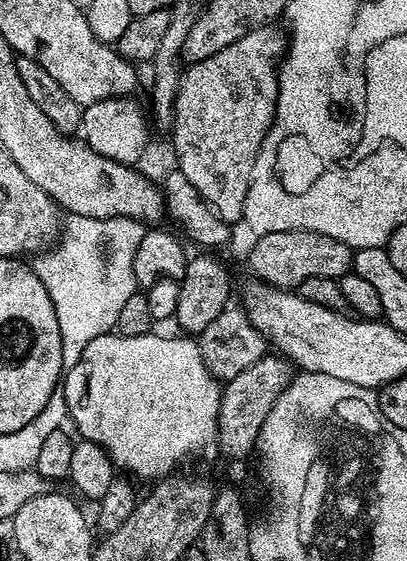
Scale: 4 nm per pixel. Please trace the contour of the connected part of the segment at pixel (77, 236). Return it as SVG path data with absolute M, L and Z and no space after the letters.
M72 213L62 222L57 244L34 258L33 268L37 279L45 283L45 291L49 291L49 299L53 299L53 311L57 311L64 366L75 365L85 347L89 347L97 335L105 335L115 329L121 307L125 307L125 303L129 303L129 299L137 292L133 261L137 247L141 247L144 232L144 222L134 221L131 217L82 217Z

